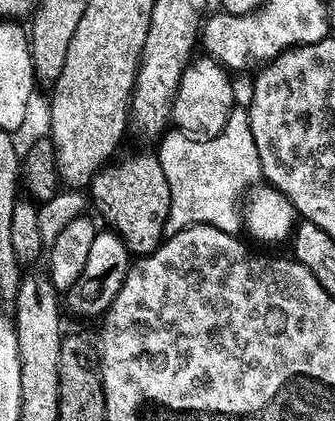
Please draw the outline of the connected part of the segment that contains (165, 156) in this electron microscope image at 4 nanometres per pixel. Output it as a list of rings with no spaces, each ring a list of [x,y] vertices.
[[[237,108],[225,126],[225,132],[215,138],[199,139],[180,130],[171,130],[164,135],[160,144],[157,155],[171,188],[171,214],[166,235],[171,237],[195,226],[211,226],[226,234],[238,235],[244,227],[242,200],[248,195],[250,188],[258,185],[263,178],[260,154],[252,134],[250,113],[246,109]]]

